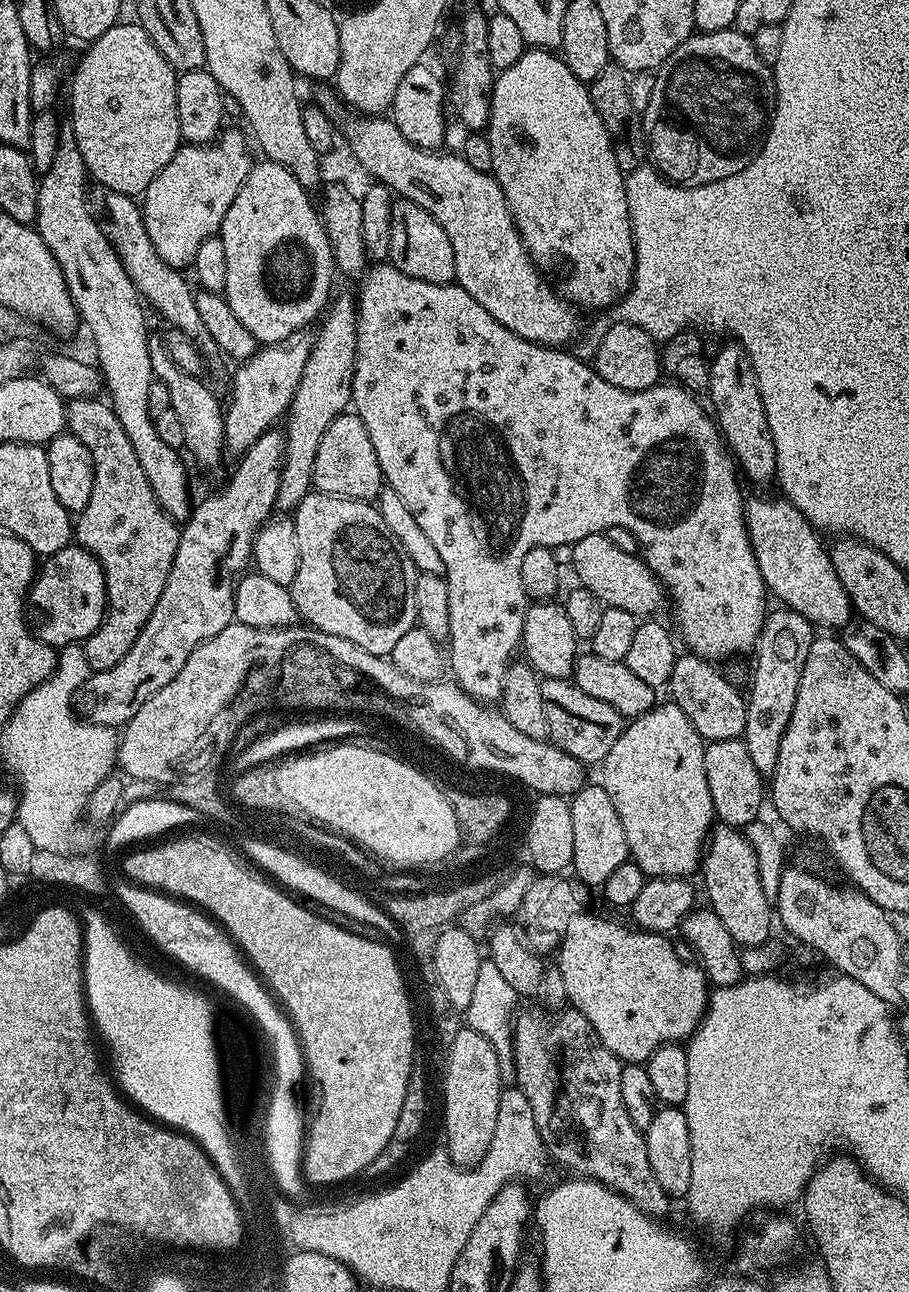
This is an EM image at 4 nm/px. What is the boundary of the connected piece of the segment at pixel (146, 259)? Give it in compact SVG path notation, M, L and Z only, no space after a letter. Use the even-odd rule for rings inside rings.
M93 187L90 192L90 207L98 217L112 249L120 256L122 266L140 291L141 297L164 318L165 325L182 330L182 334L189 336L201 353L209 354L217 351L214 338L206 334L206 326L202 326L202 317L198 315L196 292L193 285L184 281L185 273L170 265L154 250L154 242L150 242L150 234L146 234L146 224L141 205L135 199L118 190Z

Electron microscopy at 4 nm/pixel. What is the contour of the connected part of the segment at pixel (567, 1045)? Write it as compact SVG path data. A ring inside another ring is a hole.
M568 1006L563 1011L557 1011L555 1014L549 1014L547 1011L540 1012L524 1012L521 1011L515 1017L514 1027L512 1030L512 1063L514 1065L515 1083L523 1092L531 1093L533 1091L532 1084L549 1084L552 1092L556 1095L556 1101L552 1104L552 1117L548 1120L548 1128L546 1124L546 1143L553 1161L556 1160L564 1168L569 1168L569 1173L575 1174L580 1178L596 1180L600 1184L604 1184L608 1188L613 1188L618 1194L622 1194L630 1202L634 1202L634 1206L638 1206L638 1210L642 1210L647 1216L653 1218L664 1218L668 1212L668 1204L670 1197L662 1190L662 1186L658 1186L658 1181L654 1179L654 1169L650 1166L650 1157L646 1154L646 1142L644 1141L644 1133L638 1126L634 1126L634 1122L630 1122L630 1114L626 1114L626 1106L622 1106L622 1086L620 1085L620 1070L622 1061L610 1051L605 1044L600 1041L598 1034L594 1030L594 1026L590 1026L590 1022L578 1009ZM544 1048L552 1051L552 1056L556 1061L553 1064L540 1064L544 1060Z

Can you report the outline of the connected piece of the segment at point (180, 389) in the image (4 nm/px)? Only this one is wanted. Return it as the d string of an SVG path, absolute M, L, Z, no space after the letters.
M149 335L148 349L153 377L163 382L166 390L170 390L170 408L182 421L182 438L186 452L204 468L218 467L220 459L226 456L222 400L203 384L200 376L192 376L176 365L174 358L170 358L170 354L164 349L164 341L159 335Z

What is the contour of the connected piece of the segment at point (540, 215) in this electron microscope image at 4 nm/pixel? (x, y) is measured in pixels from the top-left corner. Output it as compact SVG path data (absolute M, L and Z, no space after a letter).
M539 46L526 50L522 54L522 58L518 58L518 62L514 62L514 66L503 69L495 77L486 135L490 142L490 150L494 154L494 166L491 173L506 194L510 214L514 218L516 229L526 246L529 258L536 263L541 273L548 274L548 271L552 271L553 277L551 276L551 279L554 281L555 287L569 304L579 306L581 309L601 310L615 303L621 296L625 296L629 288L632 287L632 275L636 273L636 243L632 237L632 219L628 213L626 190L624 189L626 176L621 172L618 162L614 158L612 140L608 136L608 131L598 110L594 110L594 102L590 98L588 90L589 85L577 78L570 70L570 66L566 66L566 62L555 51L545 50Z

